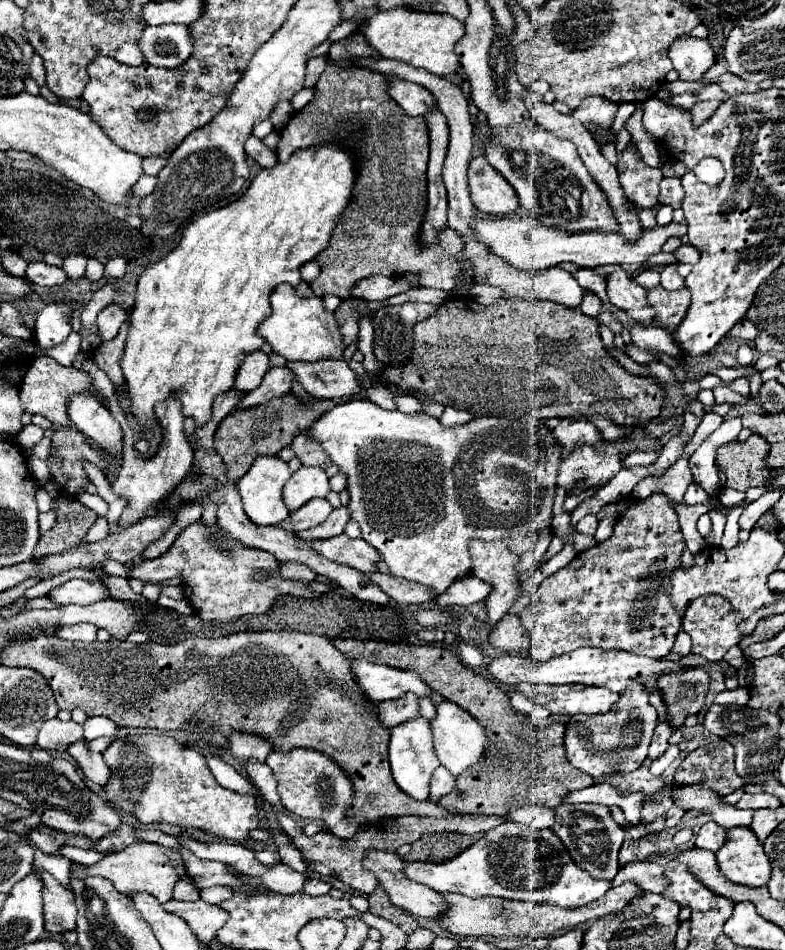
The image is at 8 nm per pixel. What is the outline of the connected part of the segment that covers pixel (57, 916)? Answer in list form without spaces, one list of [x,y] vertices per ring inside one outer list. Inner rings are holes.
[[[35,870],[43,880],[43,916],[45,930],[59,934],[67,930],[75,930],[77,906],[73,892],[65,890],[47,870]]]

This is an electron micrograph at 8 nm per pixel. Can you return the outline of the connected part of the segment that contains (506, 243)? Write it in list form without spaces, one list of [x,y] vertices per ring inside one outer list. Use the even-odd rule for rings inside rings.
[[[475,218],[473,228],[477,238],[485,242],[497,256],[505,258],[509,264],[521,270],[543,270],[563,262],[573,262],[581,268],[595,268],[601,264],[643,264],[649,256],[661,250],[669,236],[681,236],[687,232],[685,226],[677,226],[671,222],[669,226],[655,226],[653,230],[643,230],[643,236],[637,242],[627,242],[619,232],[565,234],[543,226],[537,218]]]

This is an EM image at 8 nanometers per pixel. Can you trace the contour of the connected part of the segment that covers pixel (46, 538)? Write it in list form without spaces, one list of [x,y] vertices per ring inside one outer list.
[[[57,496],[57,524],[41,534],[39,544],[35,548],[35,558],[45,556],[45,554],[57,554],[63,552],[65,548],[77,546],[87,530],[93,526],[97,514],[77,500],[67,500],[67,496]]]

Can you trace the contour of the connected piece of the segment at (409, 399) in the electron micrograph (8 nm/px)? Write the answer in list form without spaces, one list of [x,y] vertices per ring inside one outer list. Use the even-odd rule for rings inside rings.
[[[395,394],[395,402],[397,402],[397,408],[405,414],[419,414],[423,412],[423,406],[419,400],[413,400],[413,396],[397,396]]]

